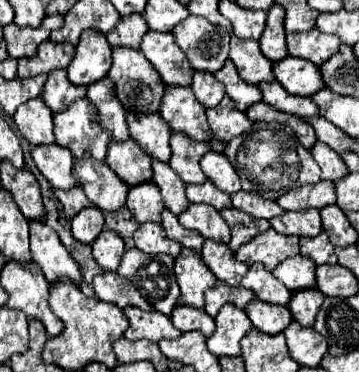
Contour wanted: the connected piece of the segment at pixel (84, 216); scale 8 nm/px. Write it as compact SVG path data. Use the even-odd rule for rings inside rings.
M85 207L81 209L73 221L71 221L71 231L73 237L81 243L93 243L97 235L103 231L103 213L97 207Z

